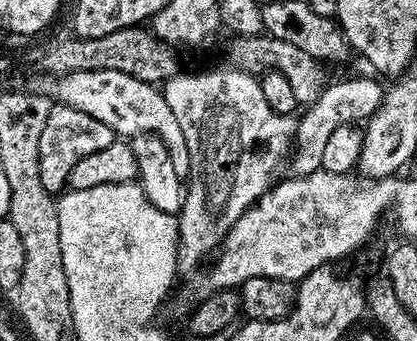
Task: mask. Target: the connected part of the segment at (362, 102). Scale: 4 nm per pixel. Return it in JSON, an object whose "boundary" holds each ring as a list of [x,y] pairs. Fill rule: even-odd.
{"boundary":[[[353,77],[339,81],[333,85],[328,84],[319,100],[311,106],[308,106],[302,113],[303,117],[299,117],[296,122],[295,136],[293,138],[294,144],[299,144],[295,149],[295,158],[291,161],[291,173],[296,177],[308,177],[311,173],[318,173],[322,170],[323,164],[321,158],[323,149],[327,144],[327,140],[333,135],[337,127],[341,125],[348,125],[354,123],[361,123],[366,121],[377,111],[377,107],[383,101],[383,94],[385,92],[384,86],[379,85],[375,80],[369,77]]]}

